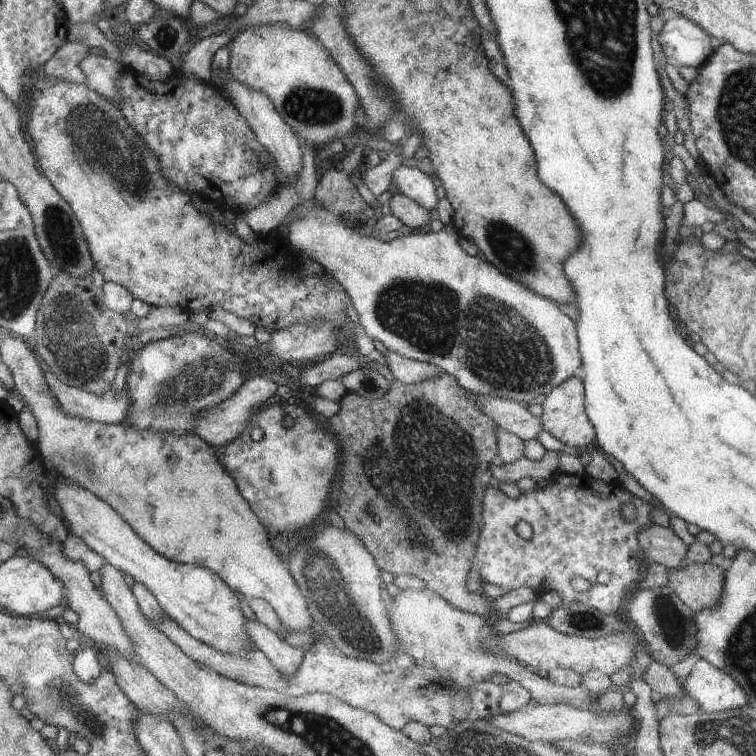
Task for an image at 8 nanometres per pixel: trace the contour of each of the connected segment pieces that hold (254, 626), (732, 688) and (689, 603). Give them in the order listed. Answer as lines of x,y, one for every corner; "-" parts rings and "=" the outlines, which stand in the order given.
257,619
246,620
245,629
253,644
267,656
281,674
290,676
296,673
306,652
286,644
274,631
=
704,659
697,661
682,688
698,703
702,714
729,711
748,704
742,687
729,674
=
711,562
699,565
692,563
686,567
679,567
676,569
669,569
668,587
670,587
676,596
693,612
701,611
702,609
709,609
715,607
717,602
721,599
721,592
723,589
723,582
725,575
725,566
719,567

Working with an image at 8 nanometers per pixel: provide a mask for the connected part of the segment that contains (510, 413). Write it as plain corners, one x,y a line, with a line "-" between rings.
467,395
479,404
480,410
492,418
498,427
514,433
524,443
537,440
543,429
541,419
532,415
522,403
500,397

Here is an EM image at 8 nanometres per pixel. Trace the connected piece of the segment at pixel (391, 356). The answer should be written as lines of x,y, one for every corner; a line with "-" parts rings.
385,351
384,355
386,356
386,366
392,372
394,380
405,385
428,381
430,377
442,373
442,370
433,364
411,361
392,351

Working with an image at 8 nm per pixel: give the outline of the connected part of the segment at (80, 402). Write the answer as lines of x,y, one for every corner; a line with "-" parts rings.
52,373
45,374
45,379
62,410
70,416
115,425
122,423
127,415
130,400
126,387
121,392
110,388
96,396
65,385

